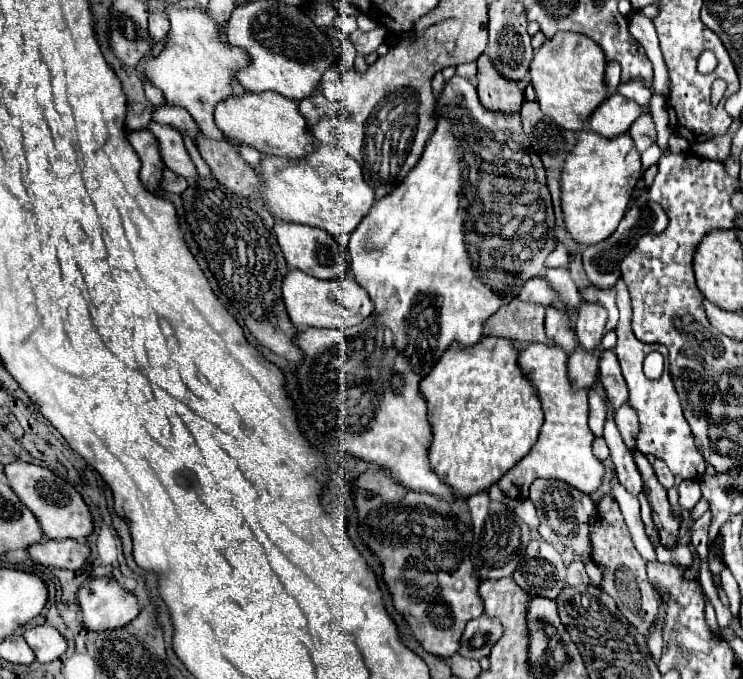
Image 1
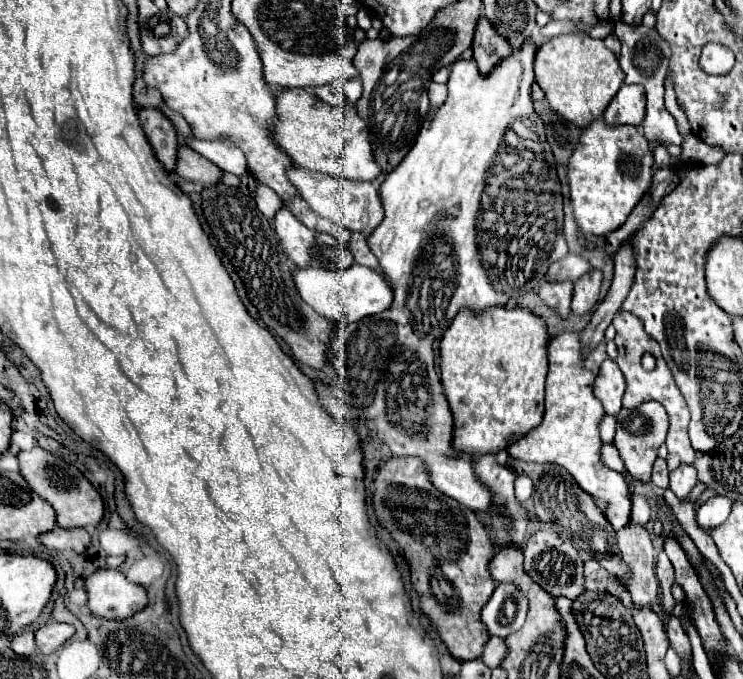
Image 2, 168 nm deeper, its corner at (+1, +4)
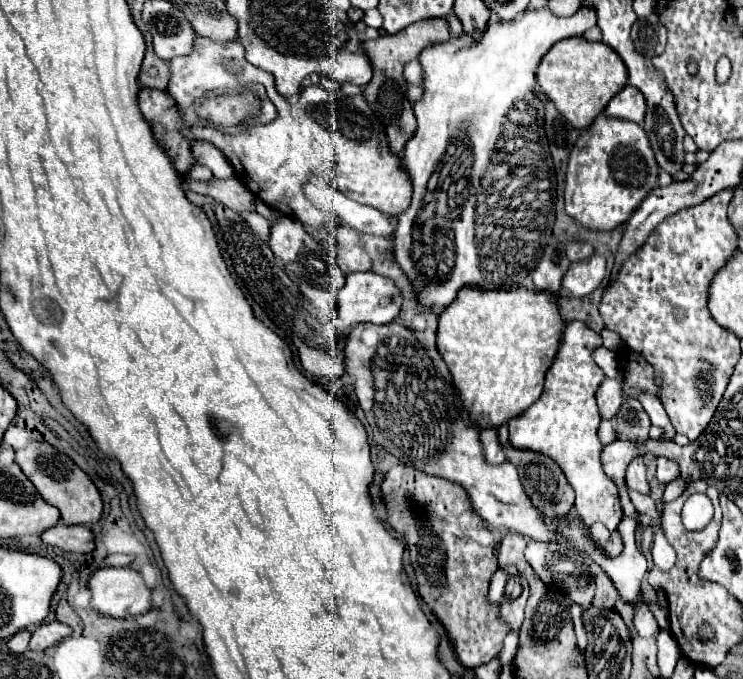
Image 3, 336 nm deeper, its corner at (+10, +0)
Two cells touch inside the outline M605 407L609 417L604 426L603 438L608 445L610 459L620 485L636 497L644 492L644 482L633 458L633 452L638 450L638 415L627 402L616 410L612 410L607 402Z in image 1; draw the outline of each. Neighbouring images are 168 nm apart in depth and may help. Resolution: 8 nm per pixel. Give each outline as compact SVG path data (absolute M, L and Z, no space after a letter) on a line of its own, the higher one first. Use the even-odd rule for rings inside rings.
M605 402L605 407L609 417L604 426L603 438L608 445L610 459L614 464L620 485L628 493L636 497L642 491L644 492L644 482L640 475L640 470L638 470L638 466L634 462L633 452L624 446L624 441L622 441L620 432L618 432L617 425L613 419L614 410L612 410L612 407L609 407L607 402Z
M627 402L614 410L614 422L617 425L618 432L629 451L636 452L638 450L637 438L639 433L639 419L636 411Z

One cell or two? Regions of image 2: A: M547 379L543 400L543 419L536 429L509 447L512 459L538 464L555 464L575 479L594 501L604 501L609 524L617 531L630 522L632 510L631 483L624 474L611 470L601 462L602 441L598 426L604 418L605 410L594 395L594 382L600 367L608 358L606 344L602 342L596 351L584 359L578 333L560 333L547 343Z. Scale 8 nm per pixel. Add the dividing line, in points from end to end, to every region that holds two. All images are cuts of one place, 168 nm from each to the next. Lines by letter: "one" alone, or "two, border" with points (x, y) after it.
A: one

